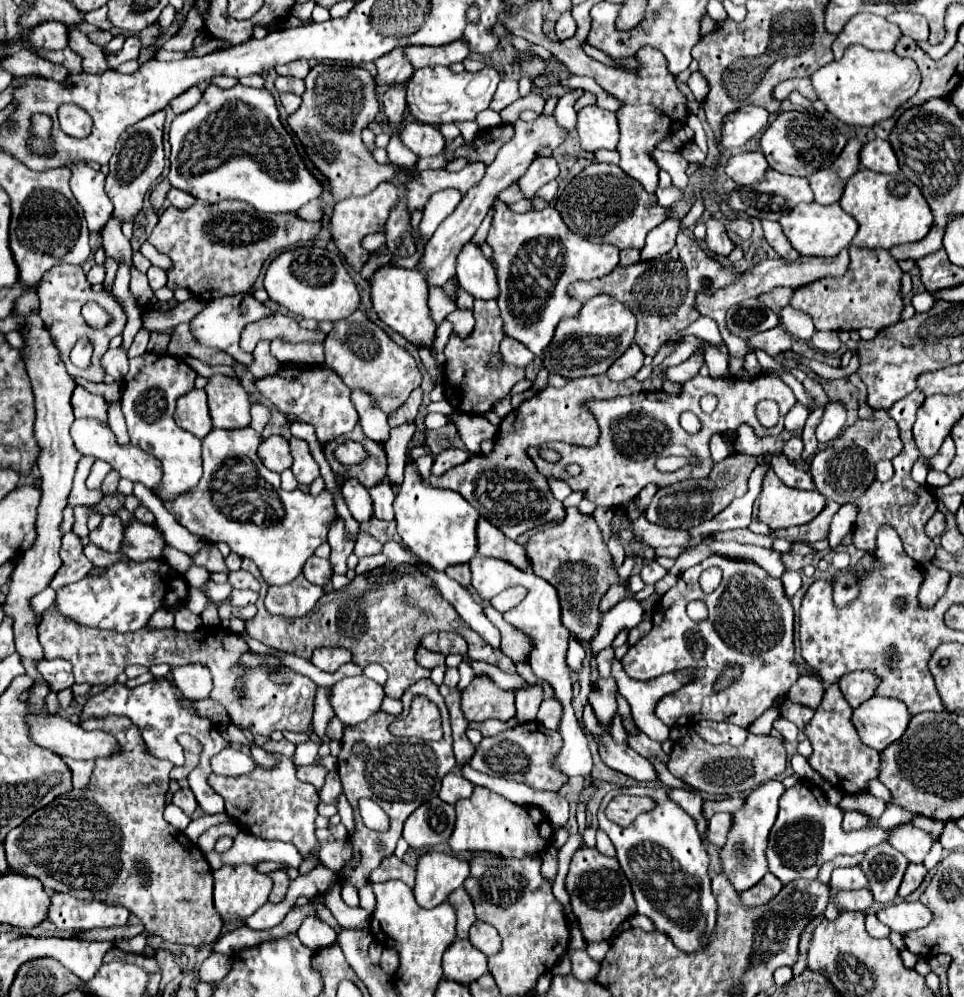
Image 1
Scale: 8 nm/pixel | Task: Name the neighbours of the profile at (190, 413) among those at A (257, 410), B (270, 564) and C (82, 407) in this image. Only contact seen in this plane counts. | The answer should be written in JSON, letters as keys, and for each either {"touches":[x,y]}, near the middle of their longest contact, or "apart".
{"A":"apart","B":{"touches":[207,434]},"C":"apart"}

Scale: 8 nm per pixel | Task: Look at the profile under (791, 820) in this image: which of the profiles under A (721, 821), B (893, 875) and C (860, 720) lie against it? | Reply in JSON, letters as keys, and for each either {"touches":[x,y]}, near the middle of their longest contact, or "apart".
{"A":"apart","B":{"touches":[873,845]},"C":"apart"}

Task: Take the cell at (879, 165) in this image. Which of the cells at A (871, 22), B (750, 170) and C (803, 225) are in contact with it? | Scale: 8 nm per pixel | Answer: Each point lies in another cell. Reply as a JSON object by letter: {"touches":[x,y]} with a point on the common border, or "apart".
{"A":"apart","B":"apart","C":"apart"}

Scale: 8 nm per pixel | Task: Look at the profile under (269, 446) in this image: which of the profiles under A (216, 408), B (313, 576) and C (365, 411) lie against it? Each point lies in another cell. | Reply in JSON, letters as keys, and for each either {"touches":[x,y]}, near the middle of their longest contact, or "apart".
{"A":"apart","B":"apart","C":"apart"}

